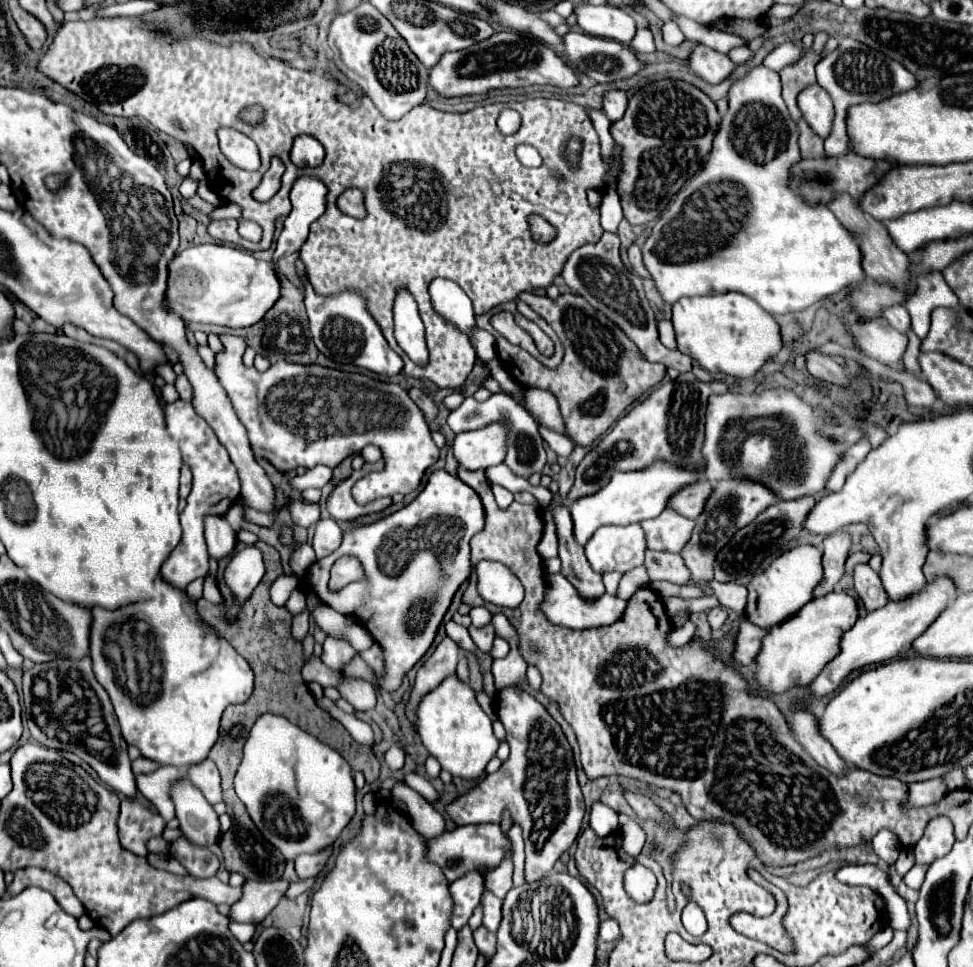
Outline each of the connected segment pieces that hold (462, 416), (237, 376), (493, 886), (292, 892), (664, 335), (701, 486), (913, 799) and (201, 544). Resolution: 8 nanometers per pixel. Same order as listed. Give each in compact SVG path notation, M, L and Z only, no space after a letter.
M499 392L493 394L489 400L485 402L477 402L473 396L465 398L463 404L459 408L455 408L449 414L447 424L451 426L451 430L469 430L467 426L489 426L493 422L503 422L507 424L507 454L503 464L517 476L521 478L529 478L535 472L541 472L545 462L547 462L547 454L545 454L545 446L543 446L543 438L539 434L537 422L533 420L533 416L521 406L517 404L509 394Z
M221 334L219 338L225 344L225 352L215 356L215 374L221 380L221 386L225 388L229 400L233 402L241 424L247 428L255 456L269 460L279 472L289 472L297 466L311 468L317 464L335 468L349 454L361 452L361 448L365 448L367 444L375 444L383 450L386 465L382 472L384 478L381 478L381 474L369 474L353 486L353 498L357 500L357 504L369 504L369 500L393 496L397 492L409 494L419 486L425 470L439 458L439 448L431 438L421 408L407 396L407 390L403 390L399 384L379 382L357 372L341 372L319 364L289 364L285 360L275 362L265 372L257 372L255 368L247 368L243 364L242 357L247 347L244 339L229 334Z
M505 858L499 868L485 875L485 887L503 900L507 892L513 887L513 871L512 859Z
M313 878L311 880L295 880L295 882L291 882L289 884L289 888L287 888L287 892L285 892L285 898L297 898L299 894L303 894L303 892L307 892L309 888L311 888L311 884L313 884Z
M663 318L659 320L659 336L661 336L661 342L667 346L667 348L675 348L675 332L673 332L673 324L671 320Z
M697 480L697 484L687 484L681 492L675 492L669 498L667 508L679 512L685 518L697 518L703 512L705 500L709 498L713 486L707 480Z
M941 778L909 784L909 798L905 802L905 808L921 808L921 806L935 804L945 794L947 794L947 788L945 788L945 782Z
M177 400L173 404L167 404L165 420L167 420L169 434L177 436L181 442L183 462L189 464L193 474L193 490L181 514L183 538L161 566L161 576L177 588L187 588L189 582L193 582L199 576L207 576L209 570L209 556L207 556L207 546L203 536L205 516L225 516L227 510L239 500L239 476L237 476L237 468L233 468L233 462L225 446L217 440L213 428L209 428L209 424L205 424L205 420L197 416L191 402Z

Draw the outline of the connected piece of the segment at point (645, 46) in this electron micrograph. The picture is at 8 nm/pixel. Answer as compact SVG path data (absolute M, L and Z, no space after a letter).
M637 28L637 34L635 34L635 38L631 40L629 46L631 46L635 52L643 52L643 54L655 52L655 44L653 44L651 30L649 30L649 28Z

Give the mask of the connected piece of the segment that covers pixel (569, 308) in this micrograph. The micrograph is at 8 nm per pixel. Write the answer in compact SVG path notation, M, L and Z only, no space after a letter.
M521 292L518 298L539 312L559 336L565 348L565 358L557 368L545 368L527 351L510 344L491 326L490 318L493 314L502 310L517 312L514 301L494 307L484 315L475 316L476 326L494 335L497 358L513 380L527 388L549 390L557 396L563 420L575 444L591 446L601 434L605 434L605 430L623 414L629 404L633 404L643 392L663 380L665 366L645 360L639 348L601 312L589 316L589 302L585 298L577 294L563 294L557 300L551 300L533 292Z

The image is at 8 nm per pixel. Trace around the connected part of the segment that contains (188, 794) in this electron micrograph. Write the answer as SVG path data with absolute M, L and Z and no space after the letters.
M181 776L171 786L171 800L175 804L175 816L185 838L197 846L211 846L219 838L219 820L213 806L201 796L199 788L189 784L187 776Z

